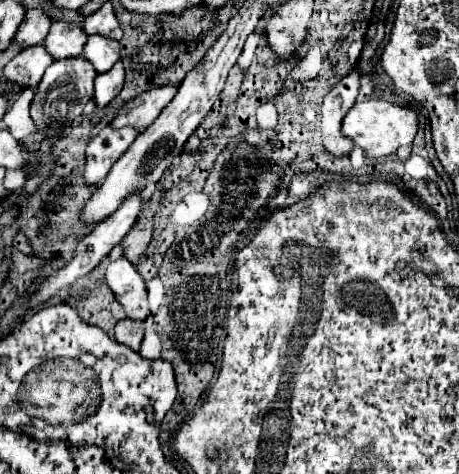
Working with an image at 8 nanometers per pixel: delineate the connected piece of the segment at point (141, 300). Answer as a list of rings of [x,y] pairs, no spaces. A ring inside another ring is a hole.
[[[112,258],[106,266],[106,286],[114,292],[116,300],[124,306],[128,318],[144,320],[150,314],[146,284],[136,268],[124,258]]]

